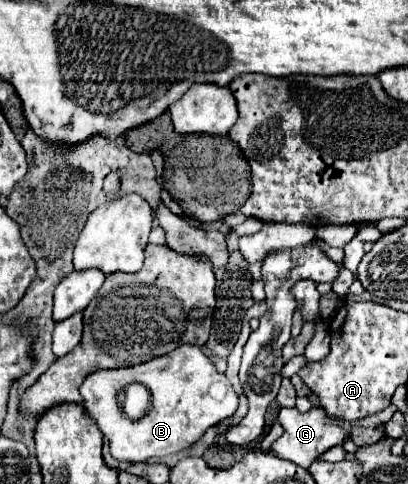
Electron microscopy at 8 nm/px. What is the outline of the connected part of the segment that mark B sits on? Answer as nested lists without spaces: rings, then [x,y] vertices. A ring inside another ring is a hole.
[[[181,345],[177,351],[151,359],[149,363],[93,371],[83,381],[81,395],[87,417],[91,417],[99,431],[109,439],[113,445],[113,457],[119,461],[145,463],[153,457],[177,453],[195,443],[211,425],[217,425],[221,419],[237,411],[237,395],[229,379],[217,373],[209,357],[195,345]],[[135,382],[150,390],[152,407],[147,415],[131,421],[117,403],[117,391]]]

